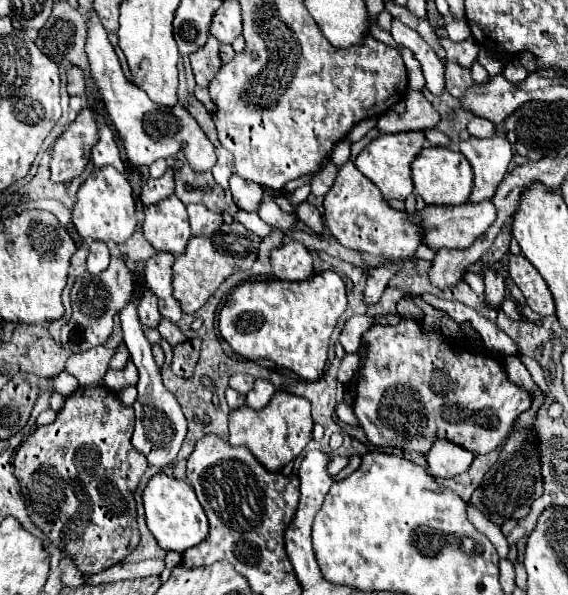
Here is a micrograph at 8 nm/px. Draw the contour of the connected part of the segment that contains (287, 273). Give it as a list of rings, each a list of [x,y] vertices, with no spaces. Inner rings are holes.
[[[287,242],[271,252],[273,274],[279,280],[305,280],[313,274],[313,260],[309,250],[301,242]]]

